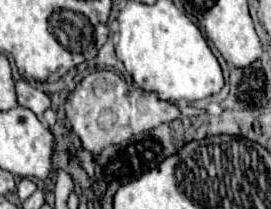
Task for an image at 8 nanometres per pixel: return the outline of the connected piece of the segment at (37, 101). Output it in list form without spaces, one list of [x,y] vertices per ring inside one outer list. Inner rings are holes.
[[[26,80],[16,82],[16,92],[18,92],[18,104],[24,108],[30,108],[38,118],[42,118],[44,110],[50,108],[50,96],[30,86]]]

